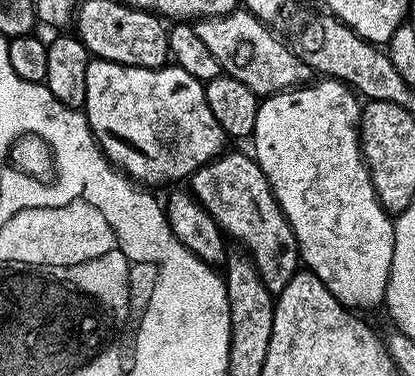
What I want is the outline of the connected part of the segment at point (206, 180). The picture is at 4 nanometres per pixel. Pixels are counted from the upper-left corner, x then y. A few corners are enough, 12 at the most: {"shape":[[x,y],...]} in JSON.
{"shape":[[225,150],[190,190],[278,293],[298,241],[251,154]]}

